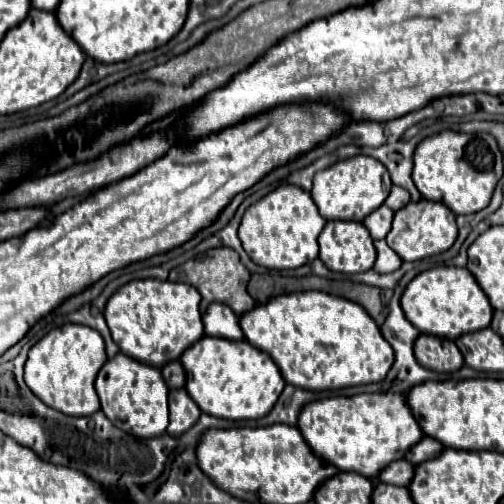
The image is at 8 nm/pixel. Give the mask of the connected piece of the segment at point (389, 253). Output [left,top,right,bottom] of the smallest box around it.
[373,240,403,274]

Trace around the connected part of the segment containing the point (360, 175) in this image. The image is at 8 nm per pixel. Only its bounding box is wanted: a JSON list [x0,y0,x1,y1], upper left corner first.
[311,156,391,222]

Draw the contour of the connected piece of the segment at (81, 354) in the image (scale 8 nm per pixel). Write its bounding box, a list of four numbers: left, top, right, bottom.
[25,324,105,416]

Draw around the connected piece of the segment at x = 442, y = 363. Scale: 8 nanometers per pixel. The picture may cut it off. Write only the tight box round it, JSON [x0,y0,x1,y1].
[415,334,463,372]

